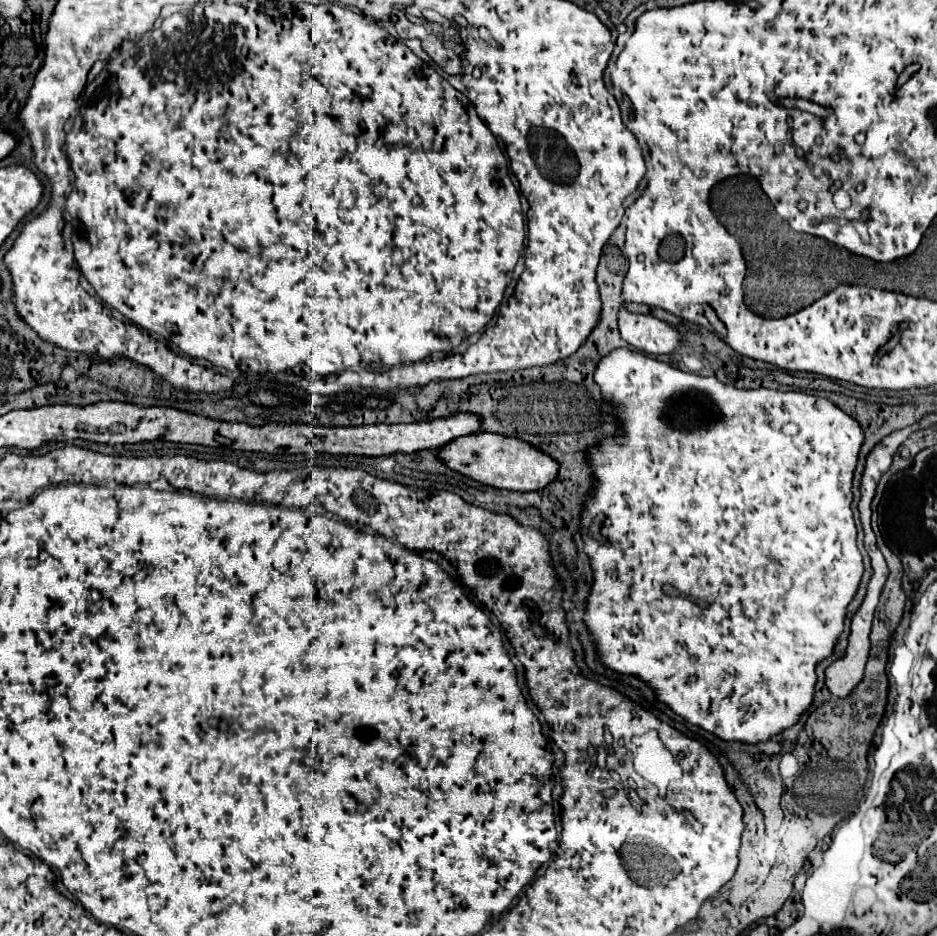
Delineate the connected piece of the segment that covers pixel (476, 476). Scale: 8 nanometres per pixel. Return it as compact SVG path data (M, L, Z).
M467 434L461 438L451 440L451 444L445 444L437 452L439 460L463 474L469 476L471 480L493 486L497 490L513 490L513 492L531 492L531 490L541 490L555 478L555 460L547 458L541 450L533 448L531 444L519 440L519 438L505 438L505 436L495 436L495 434Z

